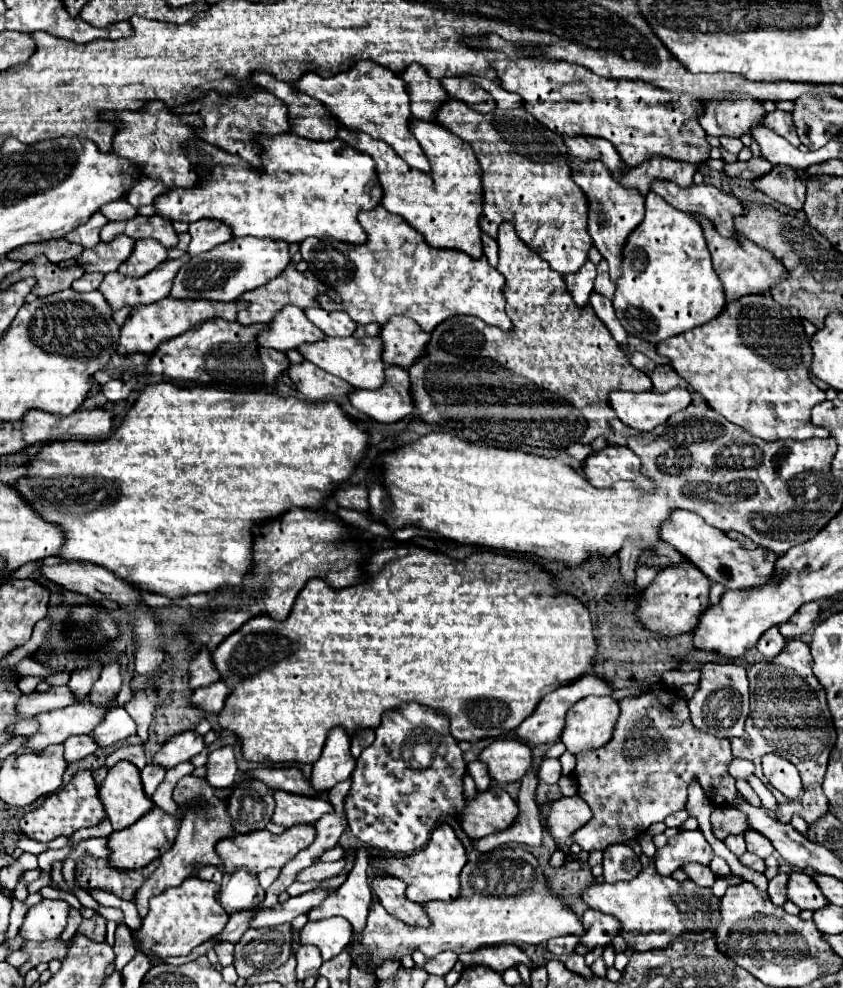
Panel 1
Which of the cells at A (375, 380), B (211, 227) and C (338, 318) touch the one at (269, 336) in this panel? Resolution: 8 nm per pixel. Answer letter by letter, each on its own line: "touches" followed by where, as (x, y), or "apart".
A: touches (312, 342)
B: apart
C: touches (313, 323)

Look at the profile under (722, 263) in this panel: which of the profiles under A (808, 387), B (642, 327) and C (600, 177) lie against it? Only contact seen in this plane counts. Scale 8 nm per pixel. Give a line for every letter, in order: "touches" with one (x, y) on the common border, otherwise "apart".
A: touches (748, 294)
B: touches (710, 257)
C: apart

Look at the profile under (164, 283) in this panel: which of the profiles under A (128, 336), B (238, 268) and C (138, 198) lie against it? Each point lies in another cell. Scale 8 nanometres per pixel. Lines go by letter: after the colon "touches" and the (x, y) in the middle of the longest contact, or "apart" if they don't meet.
A: touches (151, 302)
B: touches (176, 274)
C: apart

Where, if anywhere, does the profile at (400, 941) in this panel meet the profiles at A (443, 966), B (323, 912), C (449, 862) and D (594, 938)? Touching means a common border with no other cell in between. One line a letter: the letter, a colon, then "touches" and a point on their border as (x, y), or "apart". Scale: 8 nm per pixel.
A: touches (436, 954)
B: touches (365, 921)
C: touches (460, 888)
D: touches (583, 926)

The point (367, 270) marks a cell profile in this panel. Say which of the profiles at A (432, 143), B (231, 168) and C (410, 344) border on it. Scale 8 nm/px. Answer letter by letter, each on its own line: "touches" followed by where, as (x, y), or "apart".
A: touches (424, 236)
B: touches (343, 241)
C: touches (412, 319)

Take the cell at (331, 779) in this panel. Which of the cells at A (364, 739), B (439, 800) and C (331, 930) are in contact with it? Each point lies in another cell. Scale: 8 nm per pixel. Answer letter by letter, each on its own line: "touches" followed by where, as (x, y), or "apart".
A: touches (350, 749)
B: touches (354, 768)
C: apart

